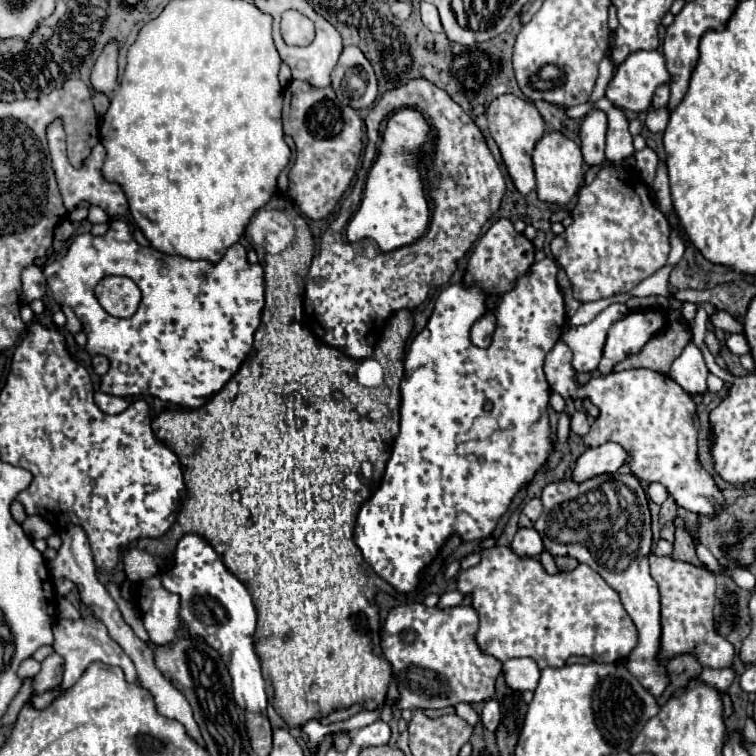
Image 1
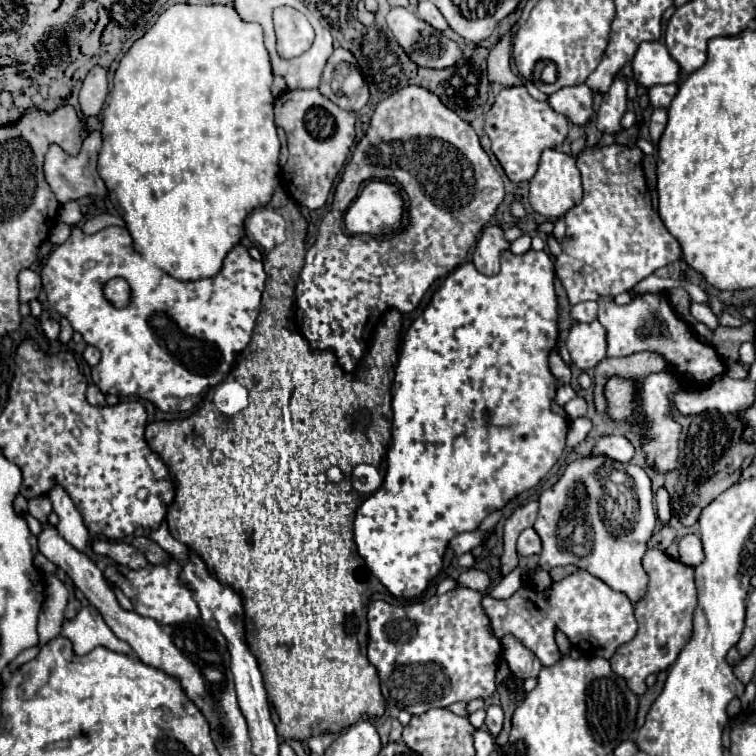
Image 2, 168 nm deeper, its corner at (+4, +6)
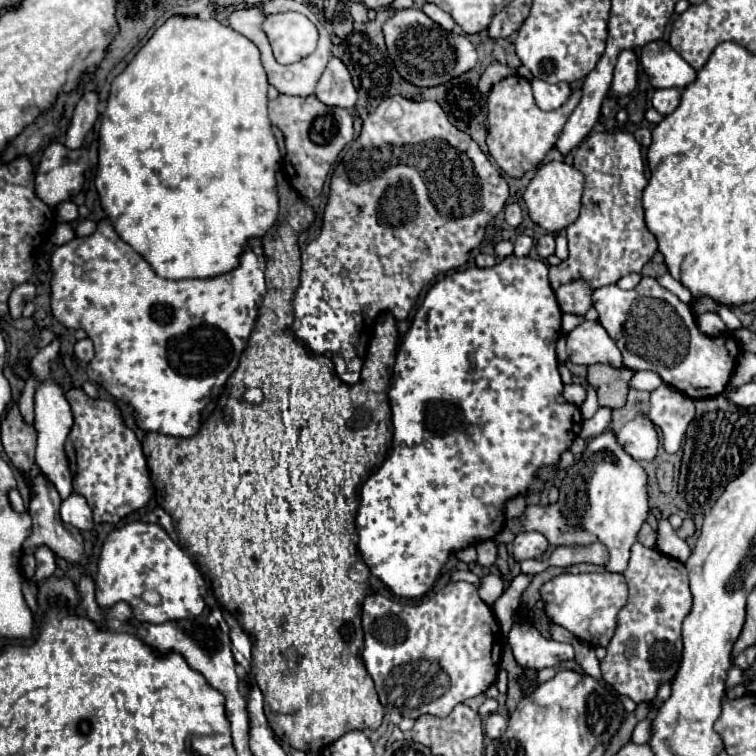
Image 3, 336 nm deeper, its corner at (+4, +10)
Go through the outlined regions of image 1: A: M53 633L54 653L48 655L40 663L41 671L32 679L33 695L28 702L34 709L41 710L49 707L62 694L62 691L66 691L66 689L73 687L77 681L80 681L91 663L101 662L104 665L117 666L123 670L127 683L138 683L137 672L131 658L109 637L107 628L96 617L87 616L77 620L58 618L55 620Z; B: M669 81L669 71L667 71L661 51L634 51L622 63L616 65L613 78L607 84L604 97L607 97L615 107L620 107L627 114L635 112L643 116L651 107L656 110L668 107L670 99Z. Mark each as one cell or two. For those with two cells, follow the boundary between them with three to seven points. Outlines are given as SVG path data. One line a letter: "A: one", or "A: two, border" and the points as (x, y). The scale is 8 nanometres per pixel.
A: two, border (54, 652), (63, 660), (61, 680), (56, 686), (33, 694)
B: two, border (668, 84), (664, 82), (654, 89), (651, 99), (652, 106)

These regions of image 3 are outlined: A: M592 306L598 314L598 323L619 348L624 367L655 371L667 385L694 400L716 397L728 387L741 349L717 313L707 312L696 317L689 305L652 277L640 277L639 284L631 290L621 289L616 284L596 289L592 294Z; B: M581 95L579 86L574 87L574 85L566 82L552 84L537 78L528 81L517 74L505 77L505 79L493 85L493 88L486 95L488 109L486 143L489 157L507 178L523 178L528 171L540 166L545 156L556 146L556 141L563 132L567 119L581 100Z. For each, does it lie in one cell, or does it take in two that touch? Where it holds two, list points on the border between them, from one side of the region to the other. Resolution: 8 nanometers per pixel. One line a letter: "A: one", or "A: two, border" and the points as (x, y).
A: two, border (696, 317), (695, 321), (698, 328), (705, 334), (717, 336), (728, 333)
B: two, border (530, 81), (529, 84), (534, 101), (543, 110), (557, 108), (568, 98), (574, 87)

